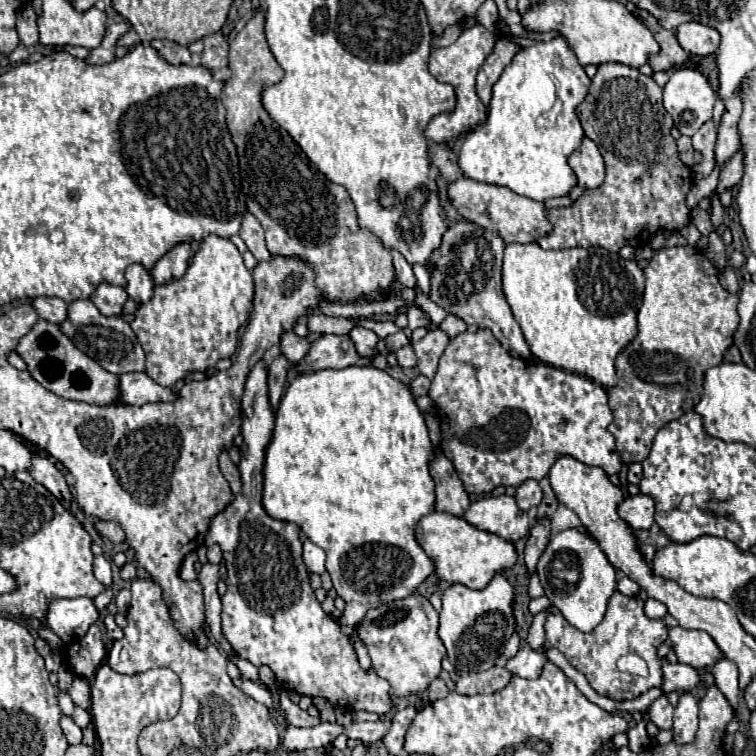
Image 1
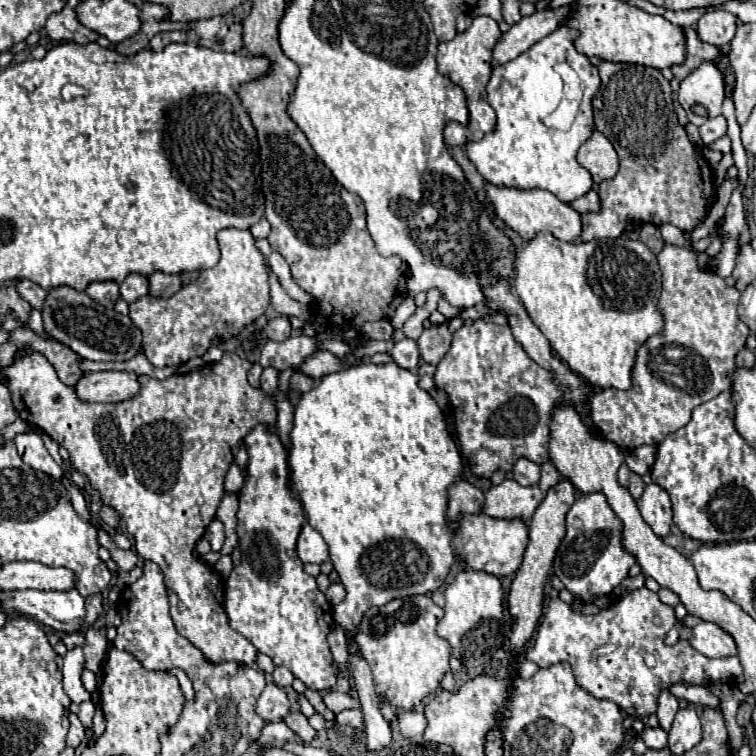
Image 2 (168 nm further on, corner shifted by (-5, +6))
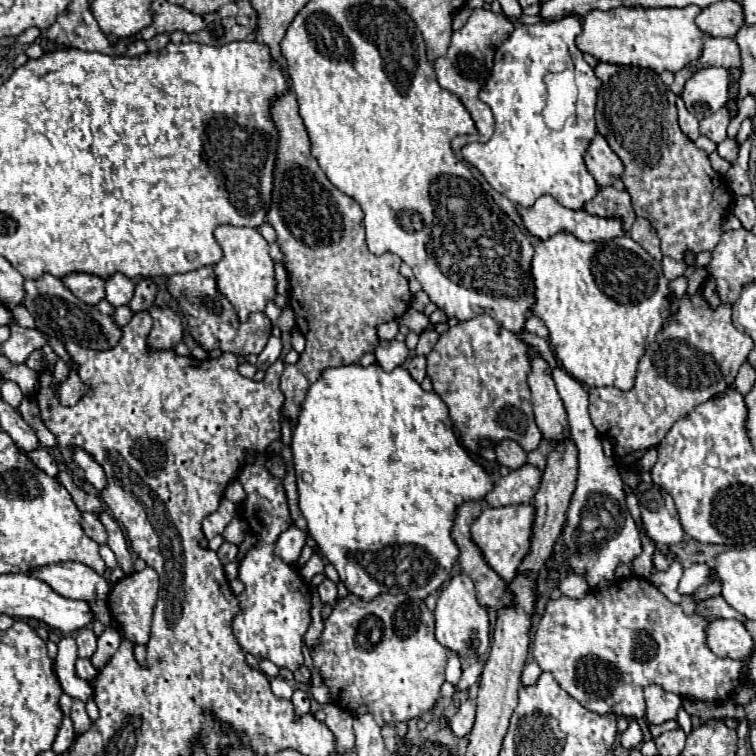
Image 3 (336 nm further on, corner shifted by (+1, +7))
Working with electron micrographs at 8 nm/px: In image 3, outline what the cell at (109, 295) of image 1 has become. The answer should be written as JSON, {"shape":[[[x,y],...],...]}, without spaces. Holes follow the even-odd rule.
{"shape":[[[74,272],[62,278],[64,286],[74,292],[82,302],[94,306],[104,298],[104,280],[94,274],[84,274],[84,272]]]}

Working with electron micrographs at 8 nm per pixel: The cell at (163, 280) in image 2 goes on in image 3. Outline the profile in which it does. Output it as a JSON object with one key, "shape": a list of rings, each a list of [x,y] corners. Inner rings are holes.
{"shape":[[[140,280],[140,282],[136,284],[134,298],[130,300],[128,308],[130,308],[132,312],[142,312],[142,310],[148,310],[148,308],[152,306],[154,298],[156,298],[156,286],[154,286],[152,282],[148,282],[148,280]]]}

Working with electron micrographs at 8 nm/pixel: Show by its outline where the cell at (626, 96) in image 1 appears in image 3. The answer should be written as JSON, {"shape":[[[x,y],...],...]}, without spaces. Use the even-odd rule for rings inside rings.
{"shape":[[[598,64],[596,76],[602,80],[596,104],[596,126],[598,132],[608,140],[610,148],[622,158],[624,174],[622,182],[632,196],[632,206],[636,216],[646,218],[658,232],[660,248],[664,256],[674,260],[684,260],[684,252],[712,252],[722,236],[722,220],[730,210],[734,196],[728,192],[724,178],[710,166],[708,154],[680,130],[676,118],[676,106],[666,100],[666,86],[660,76],[646,68],[636,66],[616,66]]]}

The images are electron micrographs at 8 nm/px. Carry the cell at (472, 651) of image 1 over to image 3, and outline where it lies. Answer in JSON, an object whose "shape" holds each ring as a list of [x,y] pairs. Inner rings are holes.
{"shape":[[[458,574],[450,580],[450,584],[440,592],[438,604],[434,610],[436,616],[436,640],[466,656],[482,656],[490,648],[490,622],[488,622],[488,610],[478,604],[474,584],[466,574]]]}

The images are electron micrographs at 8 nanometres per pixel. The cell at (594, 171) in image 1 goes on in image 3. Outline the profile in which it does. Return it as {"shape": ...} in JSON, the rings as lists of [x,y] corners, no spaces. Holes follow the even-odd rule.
{"shape":[[[596,134],[592,144],[588,146],[584,160],[586,160],[588,172],[594,176],[594,180],[600,186],[614,186],[620,182],[624,164],[600,134]]]}

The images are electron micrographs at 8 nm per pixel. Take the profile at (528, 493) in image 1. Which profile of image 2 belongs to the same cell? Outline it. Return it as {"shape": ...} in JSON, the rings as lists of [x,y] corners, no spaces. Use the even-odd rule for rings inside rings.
{"shape":[[[518,459],[512,473],[514,473],[514,479],[524,487],[538,485],[538,481],[540,481],[540,465],[536,465],[528,459]]]}

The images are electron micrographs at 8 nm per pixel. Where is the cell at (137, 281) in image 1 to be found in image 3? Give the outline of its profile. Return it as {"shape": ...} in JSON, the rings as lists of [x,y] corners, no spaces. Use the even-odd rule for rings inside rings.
{"shape":[[[116,272],[110,278],[106,278],[106,300],[112,306],[128,304],[132,296],[134,296],[134,282],[128,276]]]}

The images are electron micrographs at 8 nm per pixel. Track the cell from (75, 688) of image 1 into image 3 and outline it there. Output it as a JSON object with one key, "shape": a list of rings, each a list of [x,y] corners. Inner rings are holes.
{"shape":[[[78,658],[78,660],[76,660],[76,674],[78,674],[82,680],[92,682],[92,680],[96,678],[98,670],[90,664],[90,660],[82,660],[82,658]]]}

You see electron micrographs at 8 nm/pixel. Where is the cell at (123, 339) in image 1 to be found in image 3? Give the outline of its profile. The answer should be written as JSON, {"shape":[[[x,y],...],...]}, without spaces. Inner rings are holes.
{"shape":[[[42,274],[38,280],[26,280],[24,282],[24,304],[28,312],[34,316],[36,326],[40,330],[46,330],[48,336],[58,338],[60,342],[76,342],[86,348],[94,350],[106,350],[114,348],[122,336],[120,328],[114,324],[110,316],[100,314],[94,306],[88,306],[86,302],[78,300],[64,284],[60,278],[52,274]]]}

